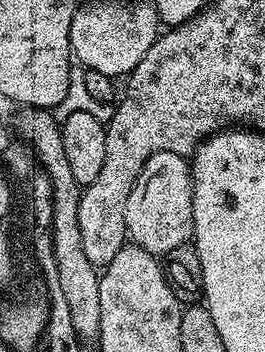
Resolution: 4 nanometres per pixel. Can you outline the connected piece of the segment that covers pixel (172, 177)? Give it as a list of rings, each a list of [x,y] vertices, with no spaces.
[[[160,151],[147,159],[128,195],[128,207],[124,207],[124,223],[127,238],[149,253],[164,255],[176,247],[187,244],[194,235],[190,161],[172,151]]]

